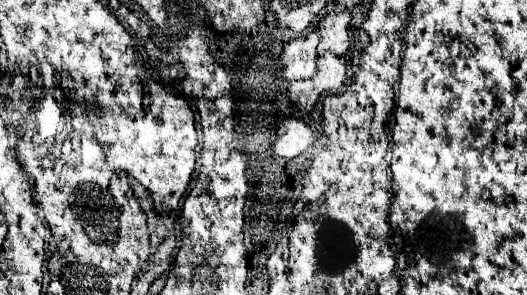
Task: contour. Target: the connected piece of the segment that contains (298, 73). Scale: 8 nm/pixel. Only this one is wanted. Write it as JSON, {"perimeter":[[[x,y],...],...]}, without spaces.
{"perimeter":[[[318,28],[306,36],[306,40],[294,40],[284,46],[284,78],[288,80],[302,80],[302,78],[312,78],[318,70],[318,48],[320,44],[320,32]]]}

